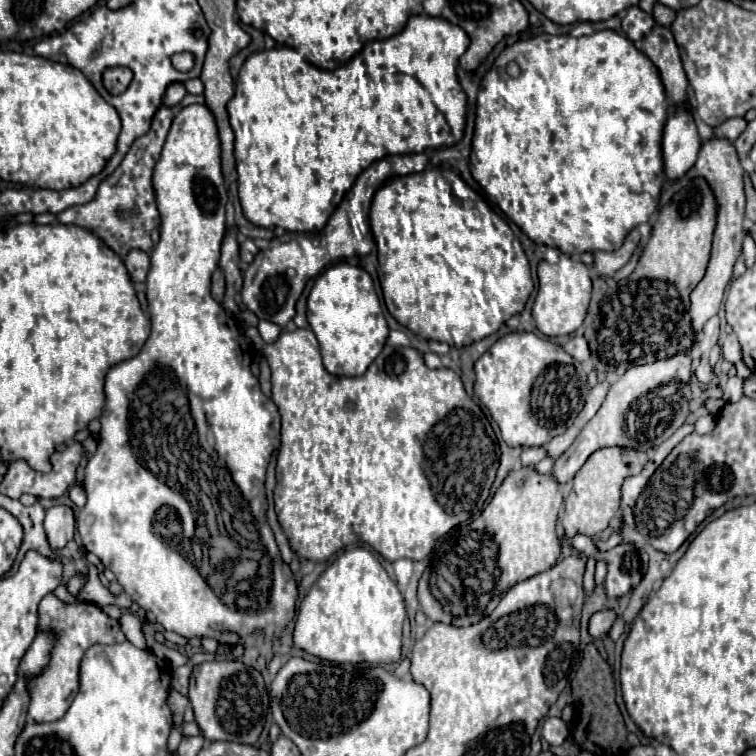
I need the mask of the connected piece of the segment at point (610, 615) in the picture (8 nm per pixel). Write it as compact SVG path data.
M613 610L595 612L595 614L591 616L591 620L589 620L589 634L591 634L594 639L603 640L603 638L609 634L615 618L617 618L617 616L615 616Z

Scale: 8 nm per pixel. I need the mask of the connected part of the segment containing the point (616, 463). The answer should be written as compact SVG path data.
M599 448L589 456L583 468L573 476L573 488L565 500L565 510L561 524L567 536L585 534L589 538L597 536L609 526L609 520L617 514L621 502L621 484L625 478L639 474L647 462L647 454L633 448Z

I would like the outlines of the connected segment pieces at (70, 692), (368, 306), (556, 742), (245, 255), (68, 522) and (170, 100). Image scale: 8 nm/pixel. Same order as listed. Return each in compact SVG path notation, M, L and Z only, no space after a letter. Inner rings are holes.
M49 594L41 600L39 610L39 630L53 634L53 650L51 650L51 660L43 668L41 674L29 678L27 682L27 692L29 692L29 708L27 716L35 722L53 722L59 720L69 704L73 702L73 696L77 694L79 688L79 662L83 654L87 652L89 646L93 644L117 644L123 642L125 636L119 628L119 622L109 618L99 606L89 604L89 602L61 602L57 596Z
M347 262L329 266L315 280L307 296L307 322L319 340L325 368L335 376L361 376L389 334L373 278L365 268Z
M547 718L541 728L541 734L551 746L561 746L569 738L569 728L561 718Z
M247 238L247 240L241 244L241 260L243 260L245 264L251 264L257 252L259 252L259 248L255 246L255 242L253 242L251 238Z
M53 506L47 510L45 516L45 534L49 540L49 546L53 550L65 548L65 544L75 534L75 518L73 510L67 506Z
M181 82L171 84L171 86L167 88L167 92L165 92L163 104L165 104L167 108L177 108L177 106L181 104L181 100L185 98L185 94L187 94L187 90L185 90L185 86L183 86Z

